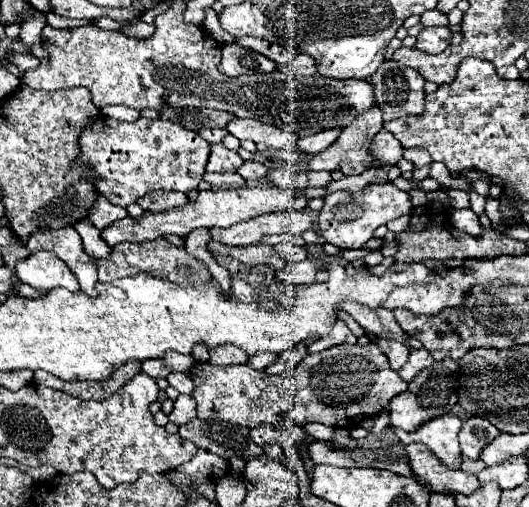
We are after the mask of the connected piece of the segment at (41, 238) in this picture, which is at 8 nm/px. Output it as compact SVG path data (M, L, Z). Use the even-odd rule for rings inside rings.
M64 227L58 231L52 231L52 229L36 231L34 235L30 235L26 249L30 253L50 251L50 253L58 255L70 267L70 271L76 275L80 289L86 291L86 295L96 295L94 293L94 283L98 281L96 267L94 267L94 261L86 255L82 237L78 235L78 231L74 227Z

